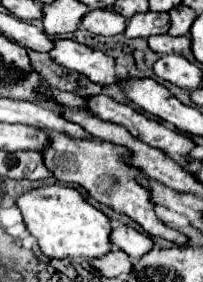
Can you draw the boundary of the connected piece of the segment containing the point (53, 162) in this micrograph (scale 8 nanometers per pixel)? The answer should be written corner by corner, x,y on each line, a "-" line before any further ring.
49,132
47,134
49,144
47,144
47,152
43,152
45,158
45,166
53,172
53,176
59,182
65,184
77,184
81,188
85,188
89,192
89,196
93,196
97,202
127,214
131,220
135,220
137,224
143,226
143,230
149,236
159,236
165,240
171,240
175,244
187,244
187,236
183,236
181,232
167,228
155,214
155,206
151,206
149,194
143,186
137,184
137,176
141,176
141,172
137,168
131,168
125,164
125,156
123,154
123,146
115,146
115,144
107,144
105,140
87,140
87,138
71,138
65,132

